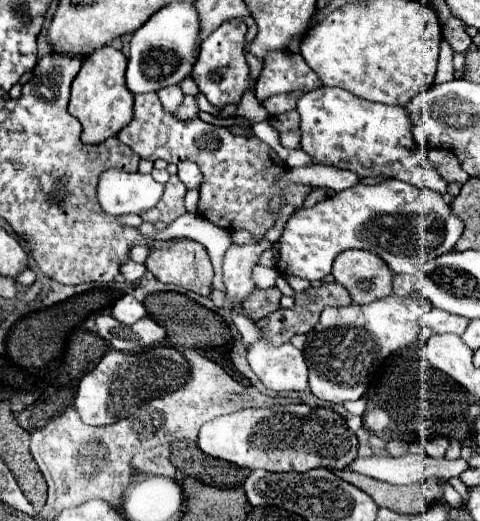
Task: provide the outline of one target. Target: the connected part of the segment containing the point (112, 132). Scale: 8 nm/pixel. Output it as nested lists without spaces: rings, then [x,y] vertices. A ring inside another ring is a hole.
[[[102,46],[94,50],[82,64],[78,76],[72,82],[72,96],[68,112],[82,124],[84,144],[102,144],[104,140],[116,136],[134,116],[134,94],[126,88],[126,56],[112,48]]]

